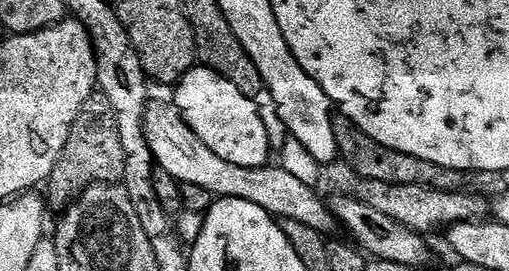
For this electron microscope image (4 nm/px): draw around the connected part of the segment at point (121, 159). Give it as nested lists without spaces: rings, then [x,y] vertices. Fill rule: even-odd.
[[[104,100],[91,101],[76,116],[76,124],[72,124],[72,132],[68,136],[68,144],[64,144],[64,152],[50,173],[51,207],[65,208],[80,197],[89,186],[96,184],[118,184],[126,177],[126,153],[124,144],[120,144],[120,132],[116,128],[116,116],[112,108]]]

